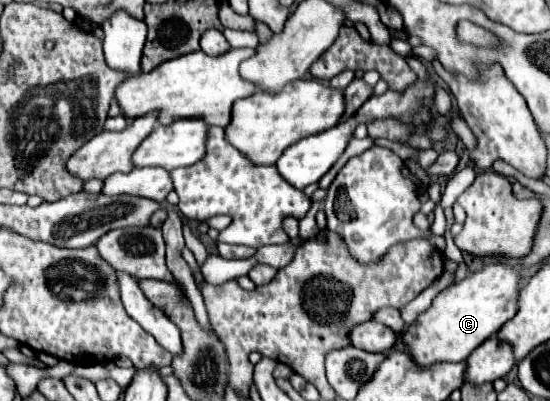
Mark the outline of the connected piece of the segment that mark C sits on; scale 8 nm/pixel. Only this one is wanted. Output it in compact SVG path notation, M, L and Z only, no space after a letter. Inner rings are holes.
M491 263L485 265L481 271L471 273L469 277L465 277L461 283L455 283L447 289L443 289L431 303L431 307L427 311L423 311L415 323L411 323L405 331L403 331L403 347L405 351L411 355L411 359L415 359L415 363L419 367L427 367L433 363L457 363L457 361L465 361L473 349L477 349L485 339L489 339L491 335L495 335L503 323L507 323L515 313L517 313L517 293L519 293L519 279L521 273L517 267L511 265L503 265L503 263Z

